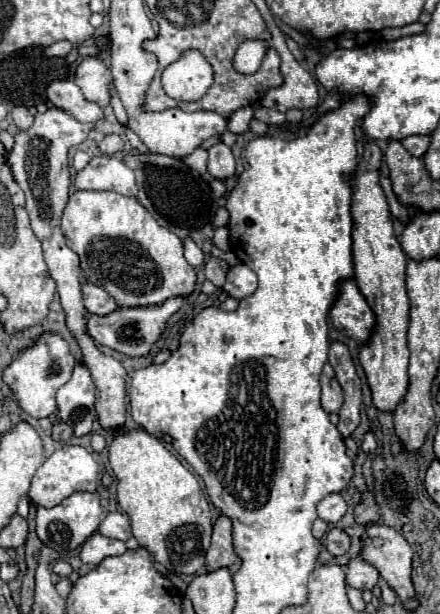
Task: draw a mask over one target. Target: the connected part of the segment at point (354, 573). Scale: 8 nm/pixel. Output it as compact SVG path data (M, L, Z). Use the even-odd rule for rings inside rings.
M353 558L347 566L347 584L357 590L373 590L379 582L379 572L361 558Z

